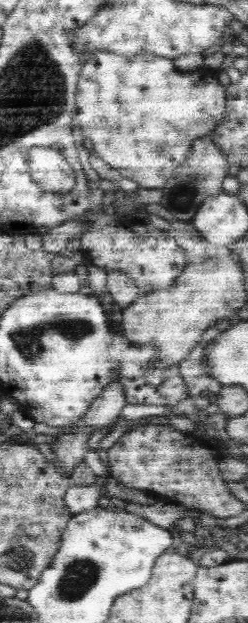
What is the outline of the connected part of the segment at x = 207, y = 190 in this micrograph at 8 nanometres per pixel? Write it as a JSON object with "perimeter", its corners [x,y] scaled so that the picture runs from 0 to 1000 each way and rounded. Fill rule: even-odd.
{"perimeter":[[[843,217],[806,220],[786,226],[778,239],[742,262],[673,289],[665,300],[653,300],[657,310],[645,327],[694,342],[706,352],[762,356],[819,323],[899,308],[891,297],[899,287],[919,283],[915,274],[919,262],[891,246],[891,238],[879,238],[859,225],[843,223]]]}

